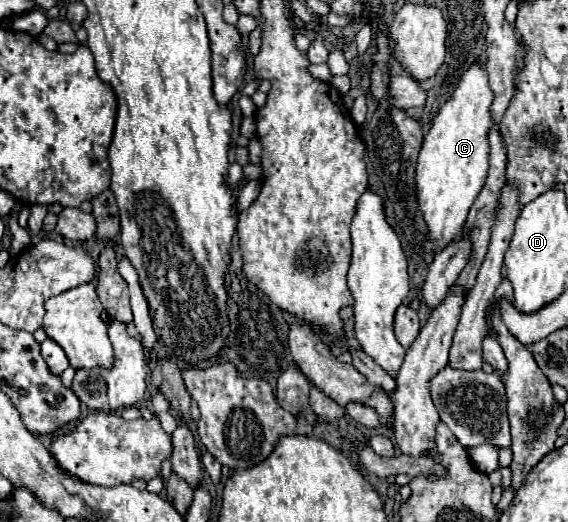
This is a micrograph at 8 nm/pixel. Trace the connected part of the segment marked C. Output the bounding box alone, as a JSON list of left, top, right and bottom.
[416,59,496,253]

